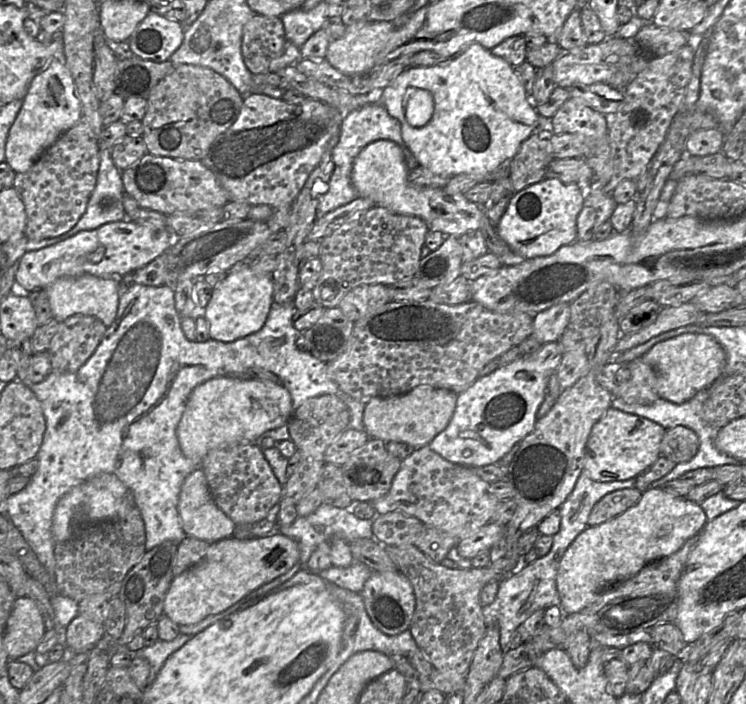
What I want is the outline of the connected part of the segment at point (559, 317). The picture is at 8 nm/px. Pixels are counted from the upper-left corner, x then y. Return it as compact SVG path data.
M560 303L532 318L532 335L541 345L558 342L570 318L570 303Z

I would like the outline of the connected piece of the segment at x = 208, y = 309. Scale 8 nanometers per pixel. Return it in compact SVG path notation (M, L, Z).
M248 264L230 270L213 289L211 299L200 314L208 322L210 339L233 342L259 331L268 317L273 303L274 283L269 275L254 273Z

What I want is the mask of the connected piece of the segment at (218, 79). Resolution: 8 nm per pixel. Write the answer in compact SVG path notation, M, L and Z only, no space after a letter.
M192 64L177 65L163 78L148 96L147 111L142 119L142 138L147 153L171 157L177 160L201 160L215 139L224 133L237 119L244 96L222 75L208 67Z

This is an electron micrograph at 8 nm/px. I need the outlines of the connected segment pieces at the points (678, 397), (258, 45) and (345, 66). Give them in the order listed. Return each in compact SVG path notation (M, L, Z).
M684 333L660 341L641 358L655 371L659 397L675 404L681 404L710 387L722 376L726 365L726 352L721 344L711 335L700 333Z
M255 14L243 27L241 52L244 63L253 74L265 73L270 63L278 58L286 45L287 39L281 17Z
M391 21L356 22L346 27L343 37L330 41L325 58L342 73L348 75L368 74L375 66L375 57L396 30L397 28Z

